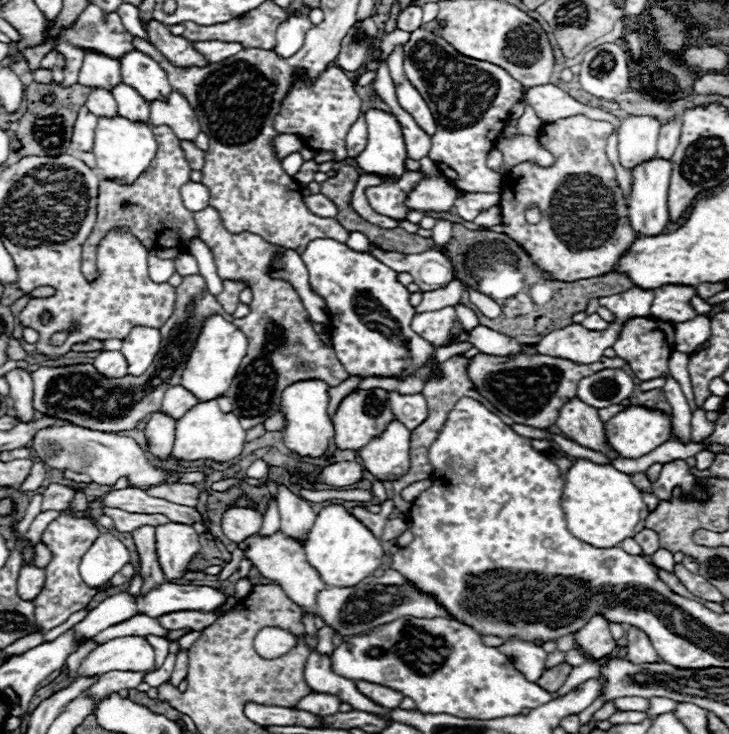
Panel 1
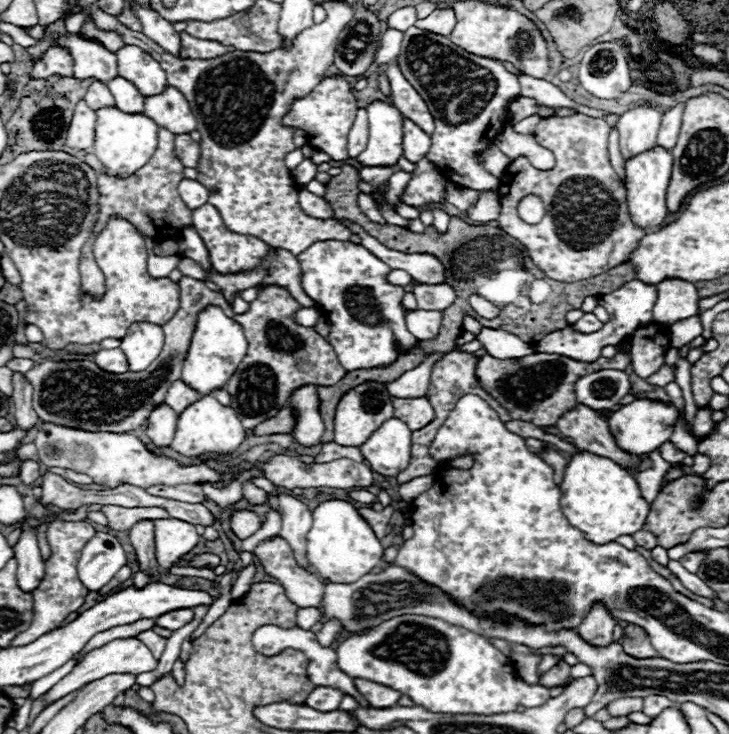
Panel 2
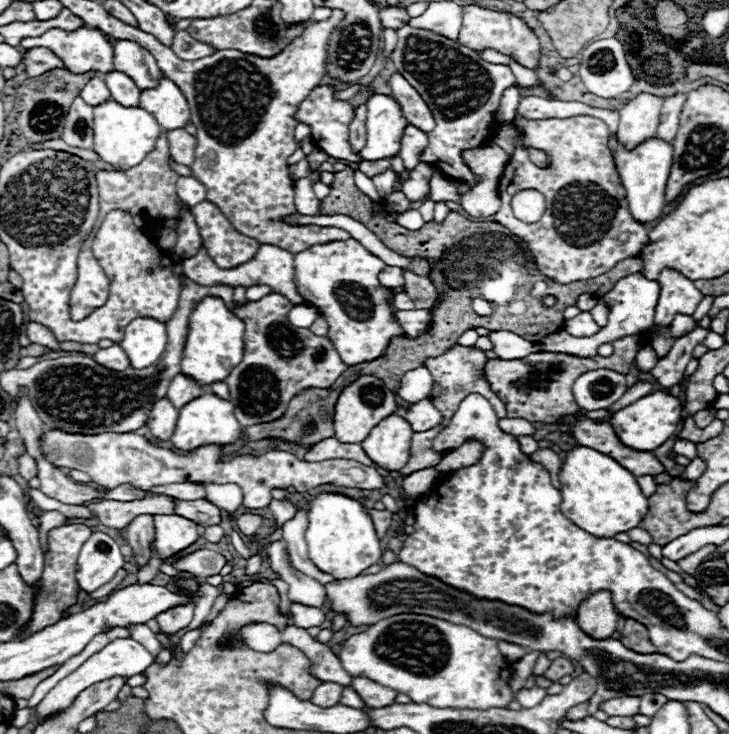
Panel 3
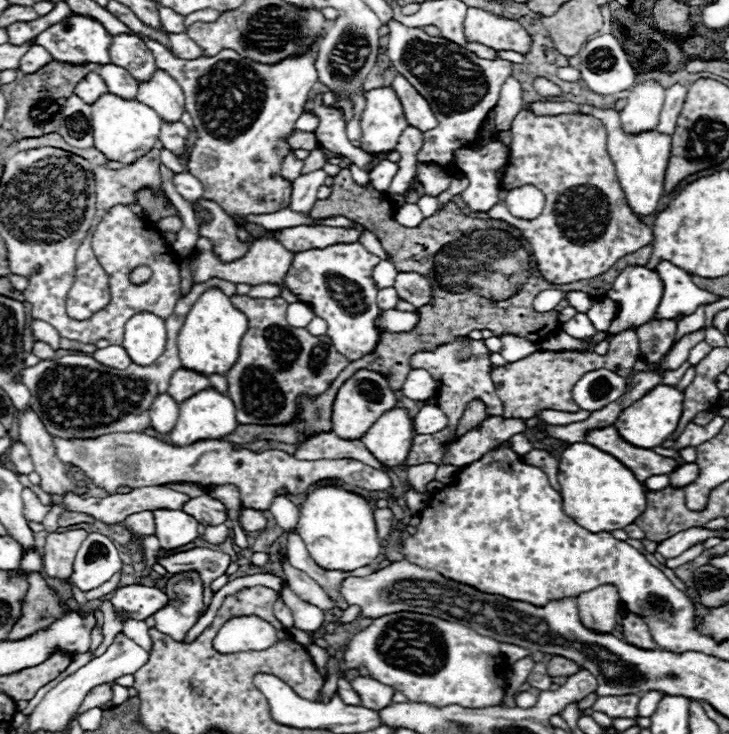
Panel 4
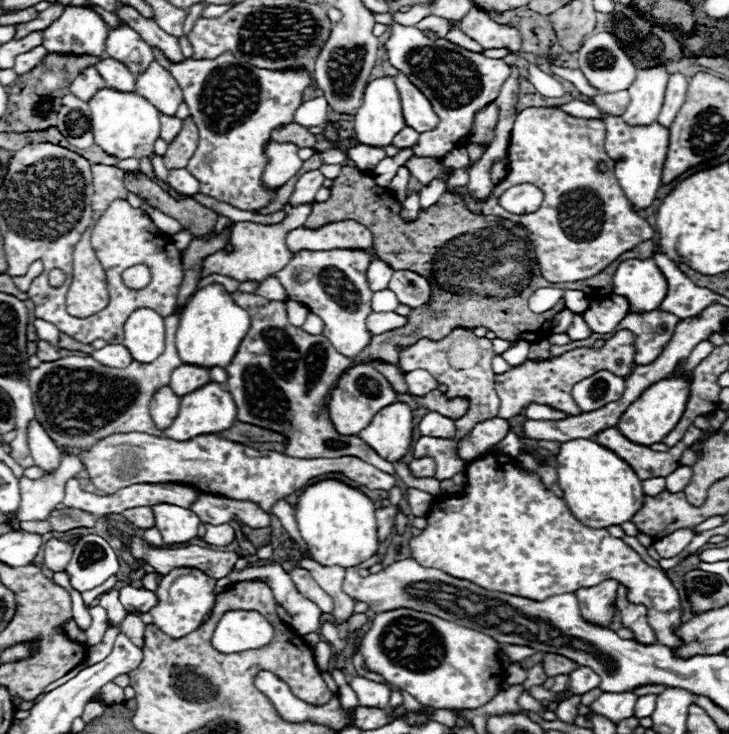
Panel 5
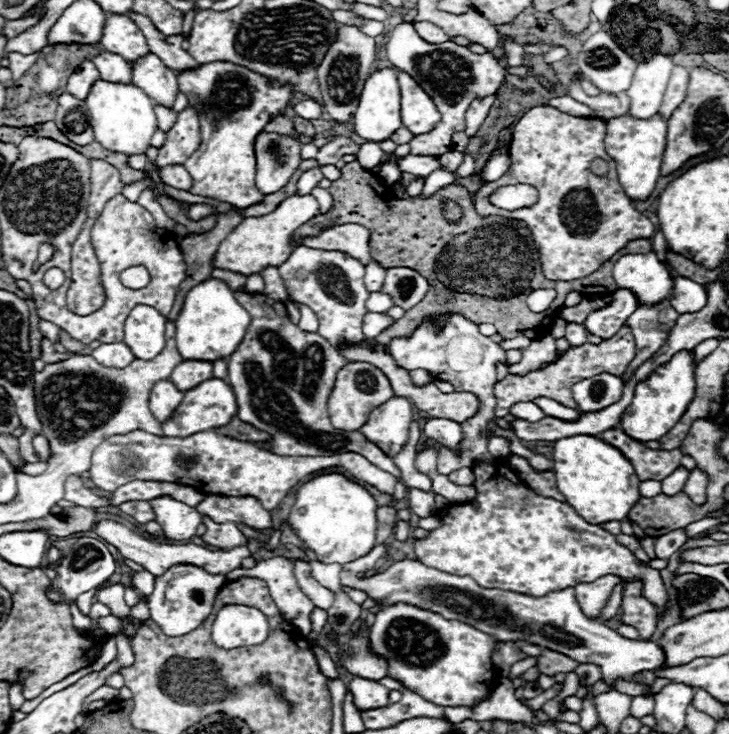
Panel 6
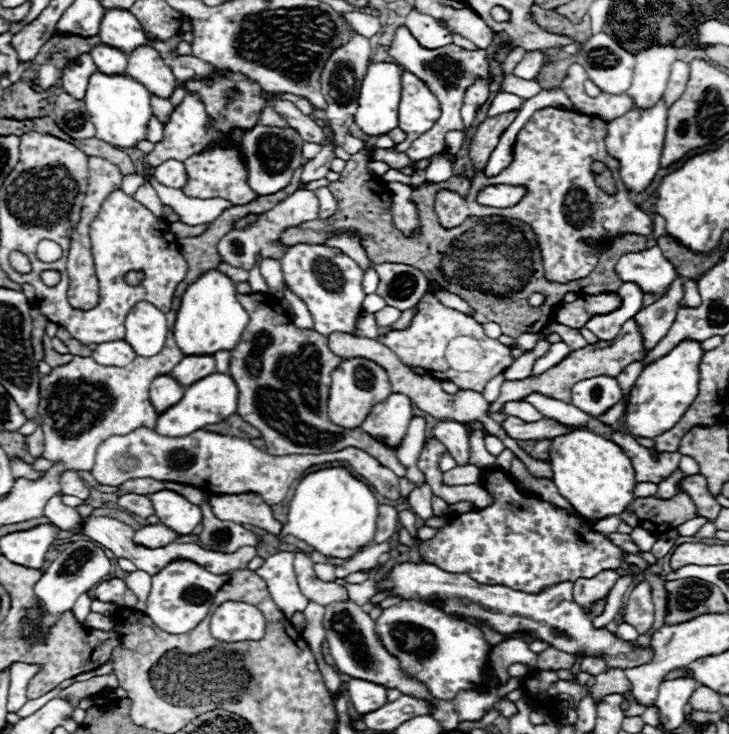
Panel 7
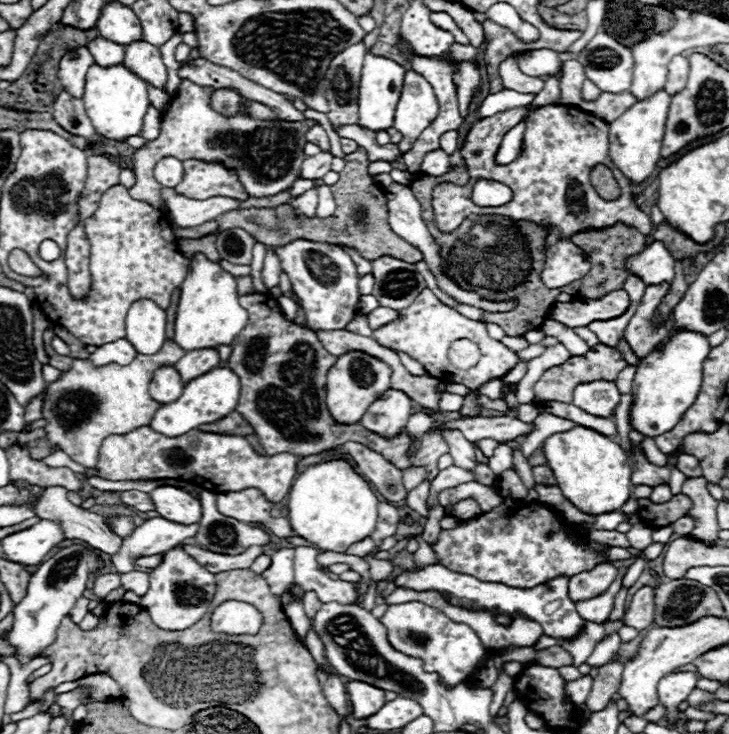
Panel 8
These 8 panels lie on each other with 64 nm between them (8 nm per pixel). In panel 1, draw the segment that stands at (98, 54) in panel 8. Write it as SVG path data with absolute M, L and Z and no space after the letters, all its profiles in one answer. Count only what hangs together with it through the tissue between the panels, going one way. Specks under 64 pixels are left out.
M118 84L112 90L116 102L118 102L118 114L128 118L128 120L136 120L136 122L150 122L150 108L146 104L146 100L128 84Z

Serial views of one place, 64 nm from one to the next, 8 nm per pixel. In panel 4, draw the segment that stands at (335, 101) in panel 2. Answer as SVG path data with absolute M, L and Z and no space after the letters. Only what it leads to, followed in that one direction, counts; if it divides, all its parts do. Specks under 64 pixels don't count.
M322 94L314 96L312 100L306 100L304 112L312 112L318 118L318 128L314 130L314 136L320 146L330 150L334 156L348 158L358 168L366 170L366 164L372 162L376 156L368 156L362 148L356 148L350 144L346 136L346 120L342 108L330 108L322 104Z

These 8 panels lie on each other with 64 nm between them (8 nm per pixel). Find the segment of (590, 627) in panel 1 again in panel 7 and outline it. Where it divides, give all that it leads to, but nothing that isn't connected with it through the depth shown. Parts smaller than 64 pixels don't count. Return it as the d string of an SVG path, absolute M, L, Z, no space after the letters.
M600 572L600 576L594 576L594 580L576 580L574 600L584 608L584 612L590 612L594 602L604 600L608 596L618 578L620 578L618 572Z

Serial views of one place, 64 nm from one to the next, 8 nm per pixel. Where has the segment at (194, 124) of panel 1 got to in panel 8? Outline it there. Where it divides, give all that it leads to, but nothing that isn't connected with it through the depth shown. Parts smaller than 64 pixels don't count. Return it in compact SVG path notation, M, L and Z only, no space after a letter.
M144 40L136 44L128 44L124 52L124 66L130 72L136 72L144 82L152 84L154 88L164 90L166 80L168 80L168 70L162 62L158 46L152 46Z

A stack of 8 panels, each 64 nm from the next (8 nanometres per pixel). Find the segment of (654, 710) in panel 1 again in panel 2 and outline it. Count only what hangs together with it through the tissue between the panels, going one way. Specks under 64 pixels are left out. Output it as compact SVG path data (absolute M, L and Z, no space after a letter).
M648 696L648 698L644 698L644 714L650 716L650 718L658 716L662 710L666 710L670 706L674 706L674 704L664 696Z

